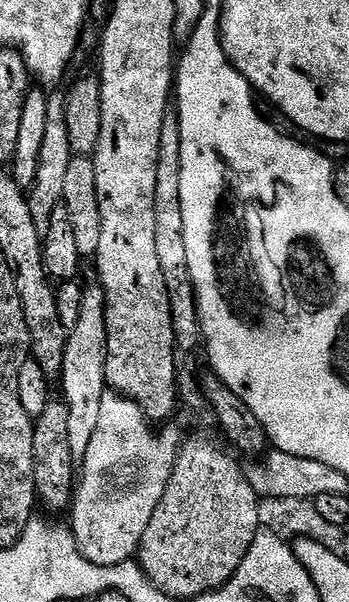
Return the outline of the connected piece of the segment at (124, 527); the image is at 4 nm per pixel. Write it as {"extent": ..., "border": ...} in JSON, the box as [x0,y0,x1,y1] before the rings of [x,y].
{"extent":[70,389,182,567],"border":[[[111,389],[105,391],[98,425],[94,428],[94,437],[90,437],[86,457],[78,467],[78,482],[70,508],[70,526],[74,541],[86,561],[94,561],[94,565],[103,567],[122,565],[139,552],[146,525],[150,525],[150,517],[154,517],[154,509],[158,509],[158,501],[162,501],[162,493],[166,493],[166,485],[170,481],[180,452],[182,434],[180,435],[178,428],[168,426],[170,425],[161,426],[159,430],[154,429],[153,424],[132,399],[117,395]]]}

